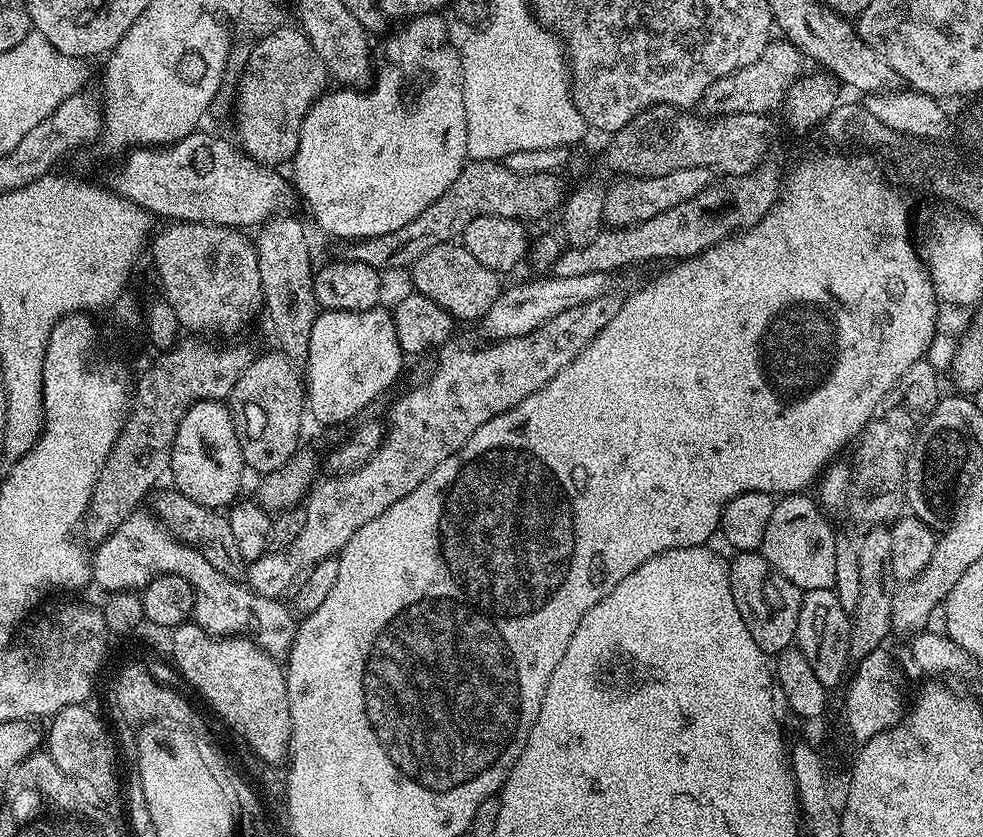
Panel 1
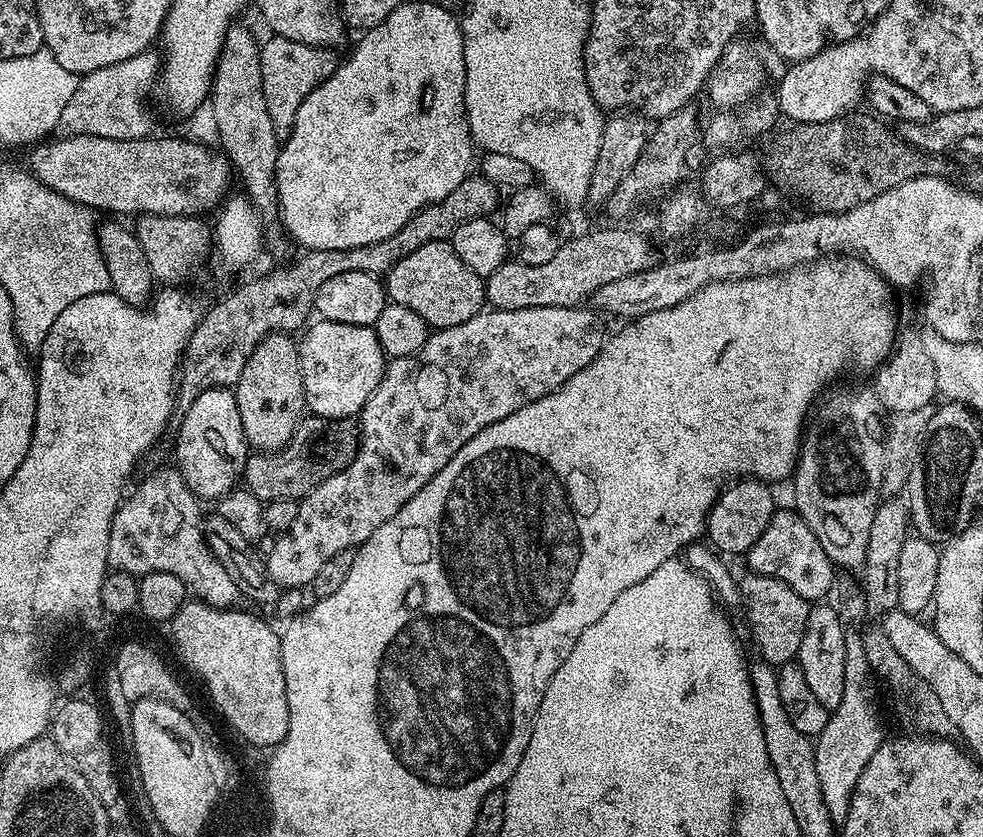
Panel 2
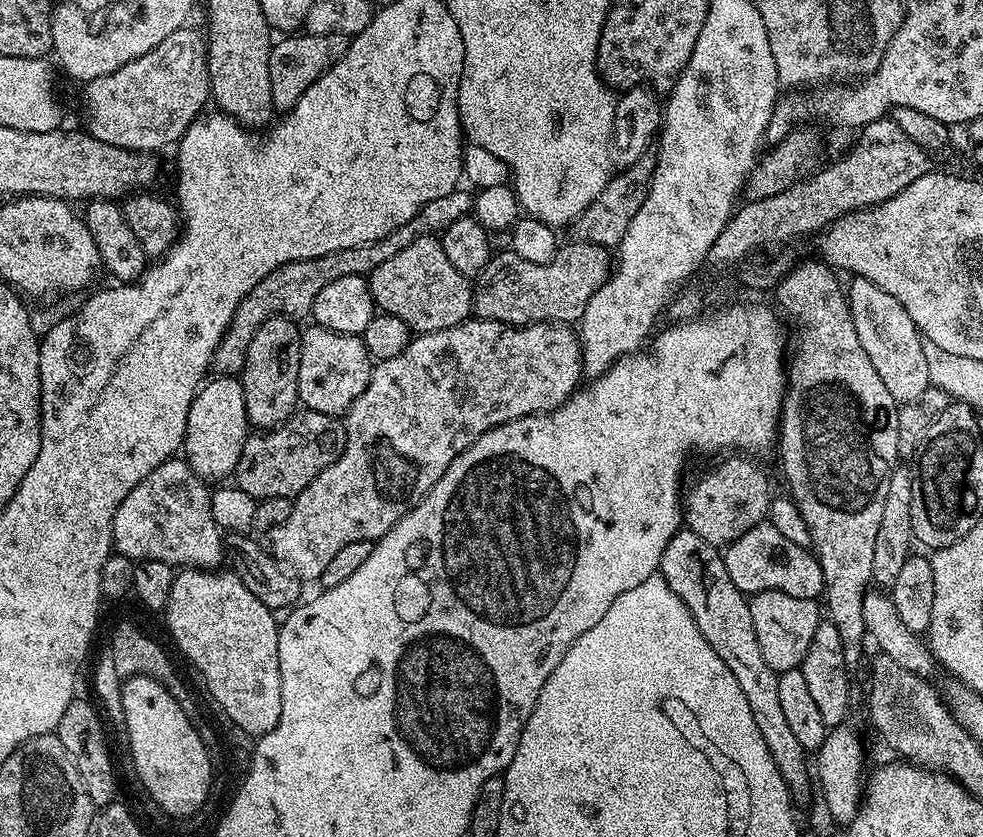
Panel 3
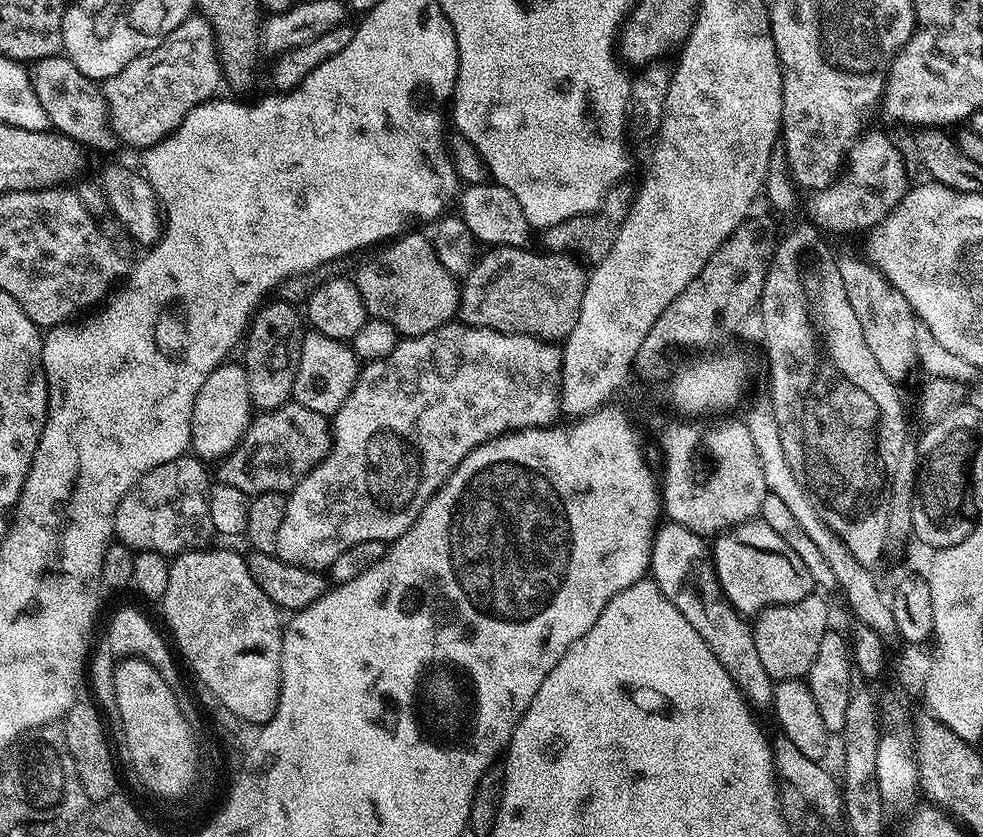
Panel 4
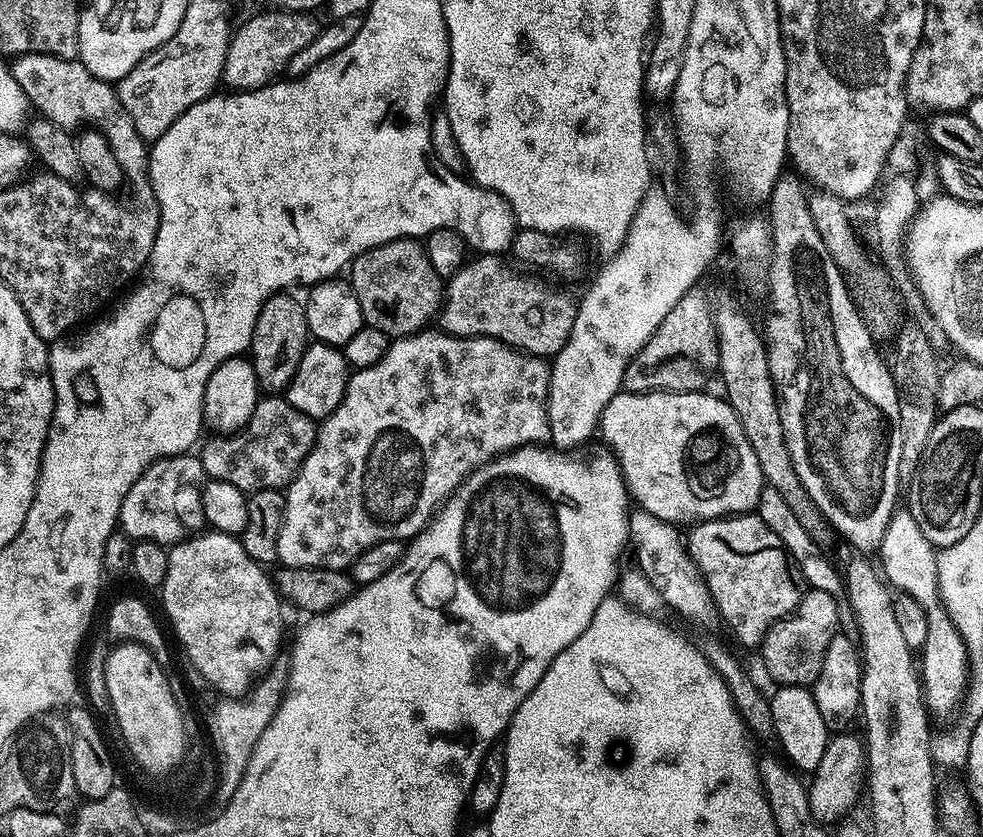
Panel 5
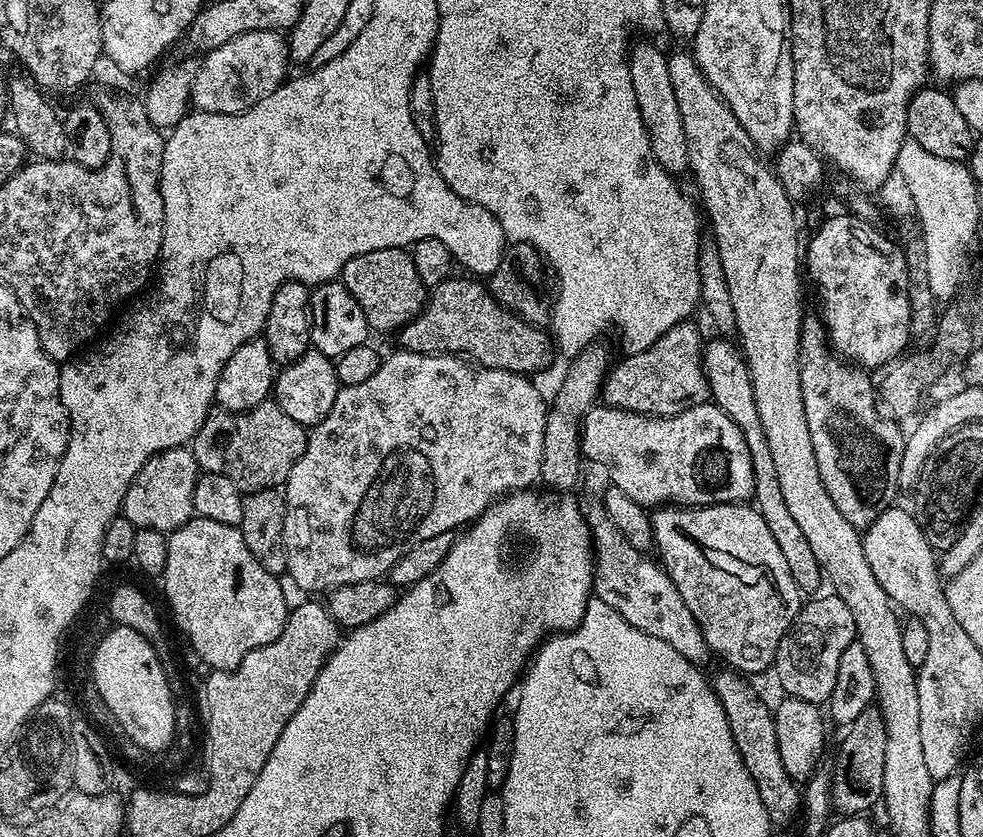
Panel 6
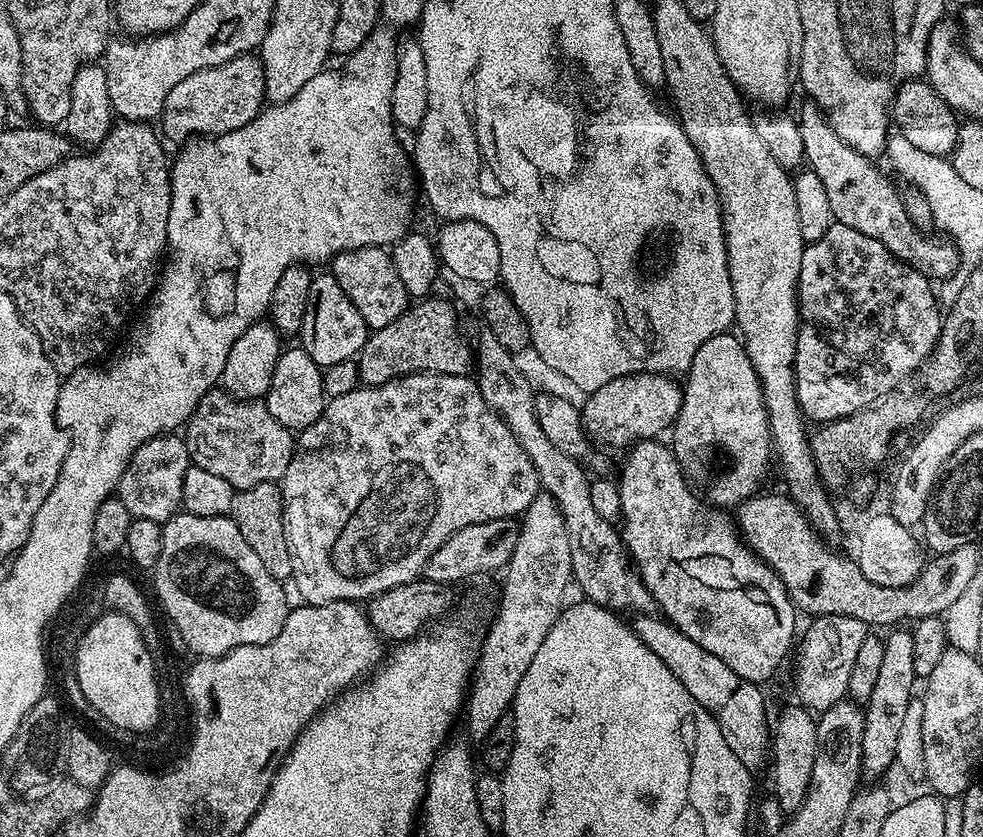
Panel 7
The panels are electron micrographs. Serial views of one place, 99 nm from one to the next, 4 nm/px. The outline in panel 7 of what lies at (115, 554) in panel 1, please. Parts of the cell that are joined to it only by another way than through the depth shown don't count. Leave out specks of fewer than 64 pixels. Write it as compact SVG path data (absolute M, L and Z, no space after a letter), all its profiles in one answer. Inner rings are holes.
M165 434L150 438L150 442L138 446L138 450L130 458L128 465L123 468L124 473L118 489L120 500L125 504L126 510L130 510L130 514L134 518L150 518L150 522L158 522L163 525L165 520L169 520L181 511L182 478L186 478L186 470L189 466L188 446L184 442L183 435Z

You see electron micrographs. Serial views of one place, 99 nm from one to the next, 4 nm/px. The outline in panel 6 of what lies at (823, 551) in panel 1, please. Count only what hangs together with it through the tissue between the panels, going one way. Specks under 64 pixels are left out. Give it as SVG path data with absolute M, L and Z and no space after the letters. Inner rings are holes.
M748 502L742 504L706 504L703 506L660 506L651 513L651 517L654 548L655 551L660 551L660 556L658 555L659 563L674 582L678 594L682 594L682 602L686 602L686 606L690 606L690 614L694 614L694 618L713 653L719 659L721 656L728 663L725 665L729 669L741 674L764 672L767 668L769 671L775 665L776 651L780 645L780 639L784 637L786 630L790 630L794 618L800 613L802 593L799 586L794 582L794 578L790 574L790 565L786 563L782 550L778 550L778 542L774 542L774 534L770 534L770 526L766 526L759 508Z

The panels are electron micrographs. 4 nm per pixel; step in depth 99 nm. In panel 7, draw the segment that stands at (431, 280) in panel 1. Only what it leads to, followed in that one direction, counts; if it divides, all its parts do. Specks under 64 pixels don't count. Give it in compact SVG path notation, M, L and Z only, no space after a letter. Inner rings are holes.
M353 247L345 252L335 253L331 257L331 264L330 275L336 279L338 286L342 286L342 290L346 290L346 298L350 298L354 306L358 306L358 314L362 314L369 330L390 326L390 322L408 311L410 297L406 286L402 286L402 278L398 278L398 270L394 270L392 254L387 247Z

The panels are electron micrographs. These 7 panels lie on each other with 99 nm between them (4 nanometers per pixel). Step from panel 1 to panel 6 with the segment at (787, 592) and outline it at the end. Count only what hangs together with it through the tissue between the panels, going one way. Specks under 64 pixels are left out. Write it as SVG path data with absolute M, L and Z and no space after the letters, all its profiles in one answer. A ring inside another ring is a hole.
M835 594L817 595L801 607L794 618L790 630L780 639L776 651L774 673L785 697L793 696L802 702L823 705L834 690L834 681L838 679L838 662L846 646L857 639L854 626L854 614L850 614L850 606L842 602Z

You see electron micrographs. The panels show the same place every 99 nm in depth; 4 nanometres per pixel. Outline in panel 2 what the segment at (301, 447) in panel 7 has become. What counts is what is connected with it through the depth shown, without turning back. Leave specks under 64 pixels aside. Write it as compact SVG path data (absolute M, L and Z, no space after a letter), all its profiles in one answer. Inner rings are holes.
M577 306L574 308L527 308L517 312L482 310L474 318L470 318L470 322L462 322L458 326L433 331L427 342L414 354L391 357L385 363L382 382L378 382L374 394L370 394L366 406L360 411L358 417L360 449L356 451L355 458L338 474L323 480L320 485L312 489L309 496L299 501L298 518L294 518L294 526L290 526L286 534L287 539L292 539L292 548L276 548L269 556L266 556L268 575L280 585L281 589L311 585L314 574L318 574L318 570L322 570L322 566L326 566L326 562L330 562L334 554L342 554L346 545L353 550L359 548L361 544L368 541L370 534L374 534L374 530L378 530L378 526L390 522L390 518L394 518L394 514L398 514L398 510L402 510L402 506L406 506L406 502L410 502L410 498L414 498L414 494L418 494L418 490L422 490L422 486L426 486L426 482L430 482L430 478L434 478L434 474L438 474L438 470L442 470L442 466L446 466L446 462L450 462L450 458L454 458L454 454L458 454L458 450L462 450L462 446L466 446L466 442L474 438L474 434L514 414L514 410L558 390L567 380L574 378L578 370L590 366L590 362L594 362L594 358L600 353L602 339L600 340L600 328L596 325L597 313L587 312L586 309L587 307Z

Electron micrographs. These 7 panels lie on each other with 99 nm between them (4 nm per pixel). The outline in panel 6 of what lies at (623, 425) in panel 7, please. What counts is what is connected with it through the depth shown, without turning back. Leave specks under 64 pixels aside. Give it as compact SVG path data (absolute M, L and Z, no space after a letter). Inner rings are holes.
M692 322L676 324L646 350L625 355L625 360L605 375L603 403L609 408L641 412L643 416L673 416L684 408L705 403L710 393L704 373L704 346Z

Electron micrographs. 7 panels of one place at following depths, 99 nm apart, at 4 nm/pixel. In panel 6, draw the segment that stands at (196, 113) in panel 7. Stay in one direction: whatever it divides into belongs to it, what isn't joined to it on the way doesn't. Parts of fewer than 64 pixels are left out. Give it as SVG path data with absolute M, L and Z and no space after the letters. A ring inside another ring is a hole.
M270 28L238 34L222 46L207 49L203 56L204 61L200 69L195 69L192 78L191 107L198 112L238 114L250 110L250 106L262 102L266 94L274 94L277 86L289 75L287 39Z

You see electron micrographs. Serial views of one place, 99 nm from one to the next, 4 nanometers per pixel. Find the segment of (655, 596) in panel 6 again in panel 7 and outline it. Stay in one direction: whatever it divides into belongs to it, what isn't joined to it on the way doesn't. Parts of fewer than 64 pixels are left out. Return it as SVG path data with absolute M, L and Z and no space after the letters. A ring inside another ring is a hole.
M481 332L476 344L474 340L474 364L478 369L474 379L484 401L499 414L502 422L506 422L514 438L518 438L518 442L534 462L541 489L549 492L562 510L566 534L570 538L570 562L575 587L580 587L591 603L610 608L617 614L651 613L654 608L652 595L648 593L636 571L617 525L602 518L602 514L594 510L594 501L590 498L590 476L584 473L583 466L579 464L581 461L577 457L562 454L562 450L558 450L558 446L554 446L554 442L546 438L542 426L538 426L537 393L532 392L531 382L516 365L517 357L508 352L492 332Z

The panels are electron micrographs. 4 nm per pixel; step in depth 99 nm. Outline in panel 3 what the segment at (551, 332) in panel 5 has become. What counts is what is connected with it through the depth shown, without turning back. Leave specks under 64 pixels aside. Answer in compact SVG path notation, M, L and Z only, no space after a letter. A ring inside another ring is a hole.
M585 242L566 243L556 253L556 257L544 265L526 262L511 250L497 251L487 266L475 277L472 294L472 307L475 315L482 320L497 320L503 324L539 324L541 322L559 322L571 325L584 316L584 307L590 298L604 285L614 271L614 256L607 247Z

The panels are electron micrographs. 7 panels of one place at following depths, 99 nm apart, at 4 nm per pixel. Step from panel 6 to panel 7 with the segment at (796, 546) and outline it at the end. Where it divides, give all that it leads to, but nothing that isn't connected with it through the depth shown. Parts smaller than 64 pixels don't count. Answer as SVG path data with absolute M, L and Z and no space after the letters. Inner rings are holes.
M720 332L714 338L706 338L702 346L694 354L691 366L688 367L686 379L683 381L684 402L676 423L670 429L670 447L676 453L685 473L689 477L700 476L704 472L711 448L721 448L733 460L732 472L725 476L716 476L705 486L702 496L713 509L732 510L737 507L738 498L747 498L759 493L768 476L768 463L774 460L774 445L770 434L770 422L766 402L762 394L762 386L750 358L746 354L743 343L739 339L728 340L728 332Z

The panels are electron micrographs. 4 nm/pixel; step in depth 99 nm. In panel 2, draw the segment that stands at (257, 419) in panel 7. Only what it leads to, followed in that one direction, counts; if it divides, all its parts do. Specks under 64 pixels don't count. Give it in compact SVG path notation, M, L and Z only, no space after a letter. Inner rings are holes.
M305 415L294 430L287 448L278 452L256 452L249 455L242 477L243 487L254 498L270 500L295 500L309 496L312 489L323 480L338 474L356 456L360 449L360 429L355 419L330 420L321 416Z

